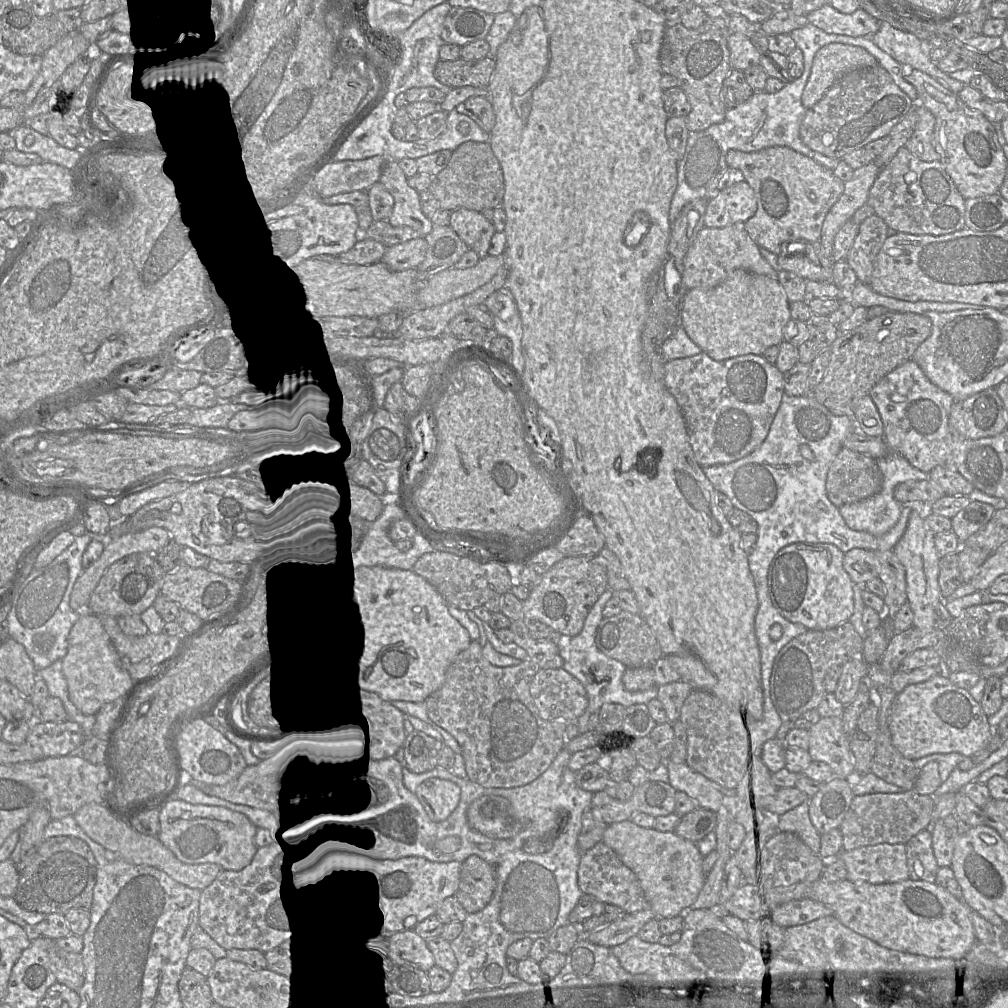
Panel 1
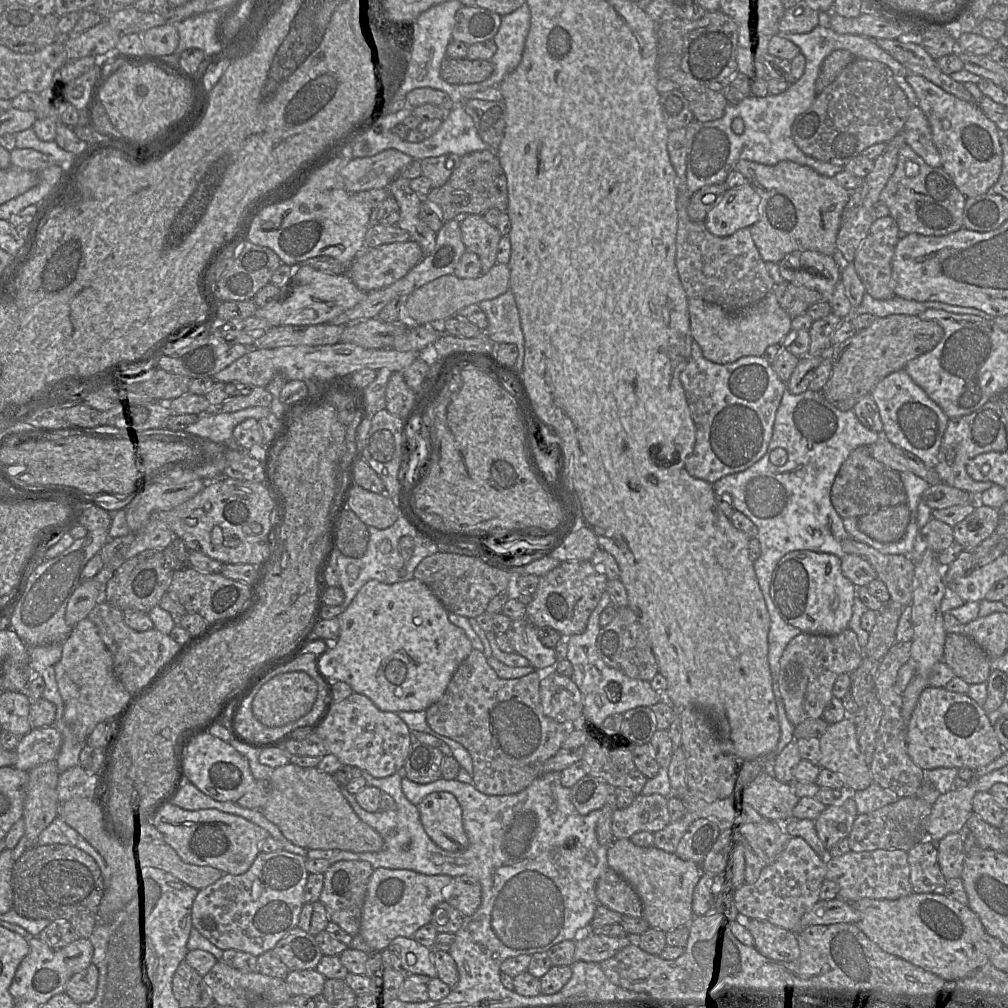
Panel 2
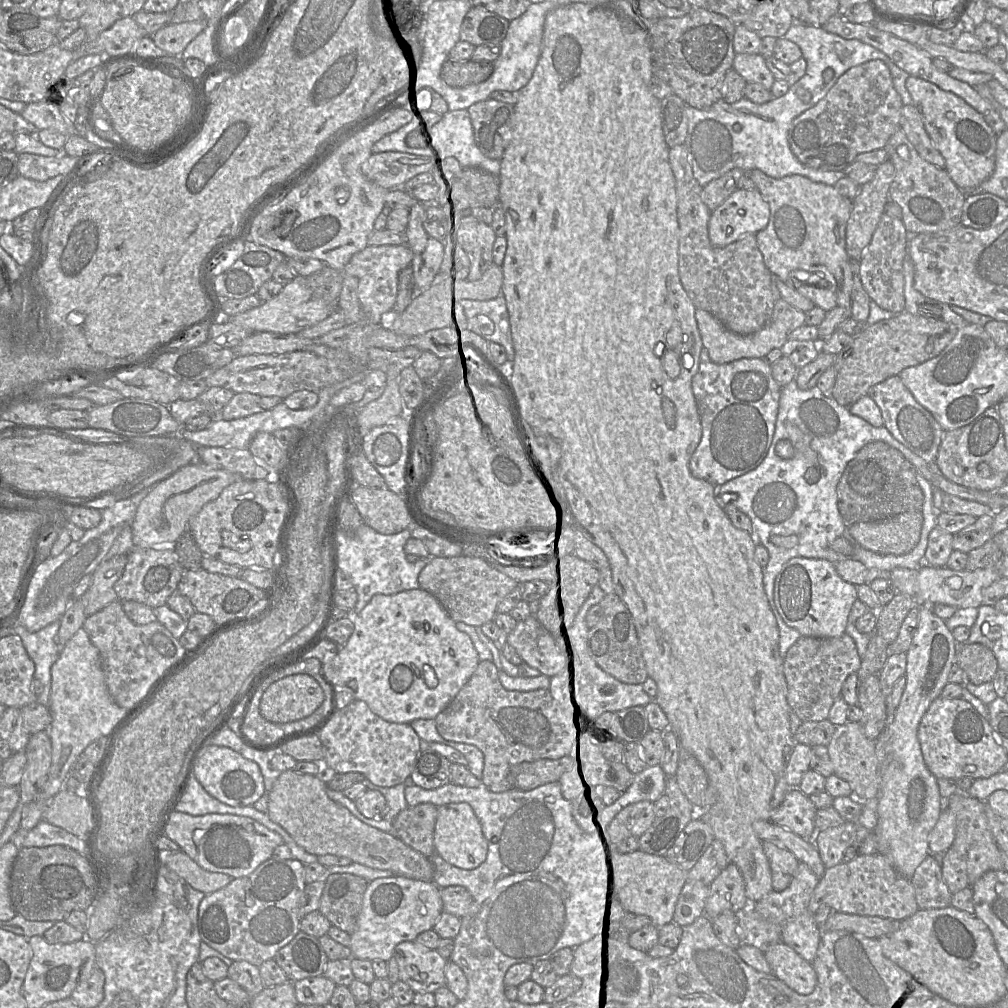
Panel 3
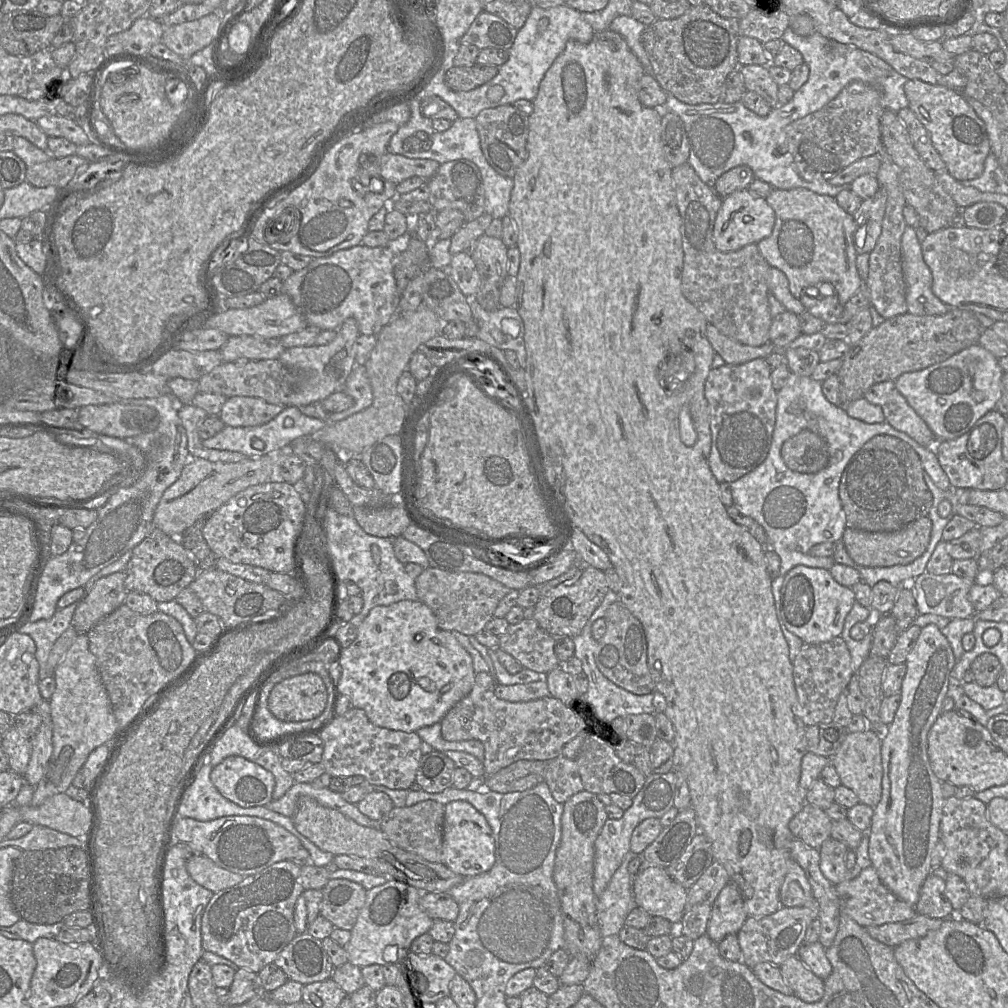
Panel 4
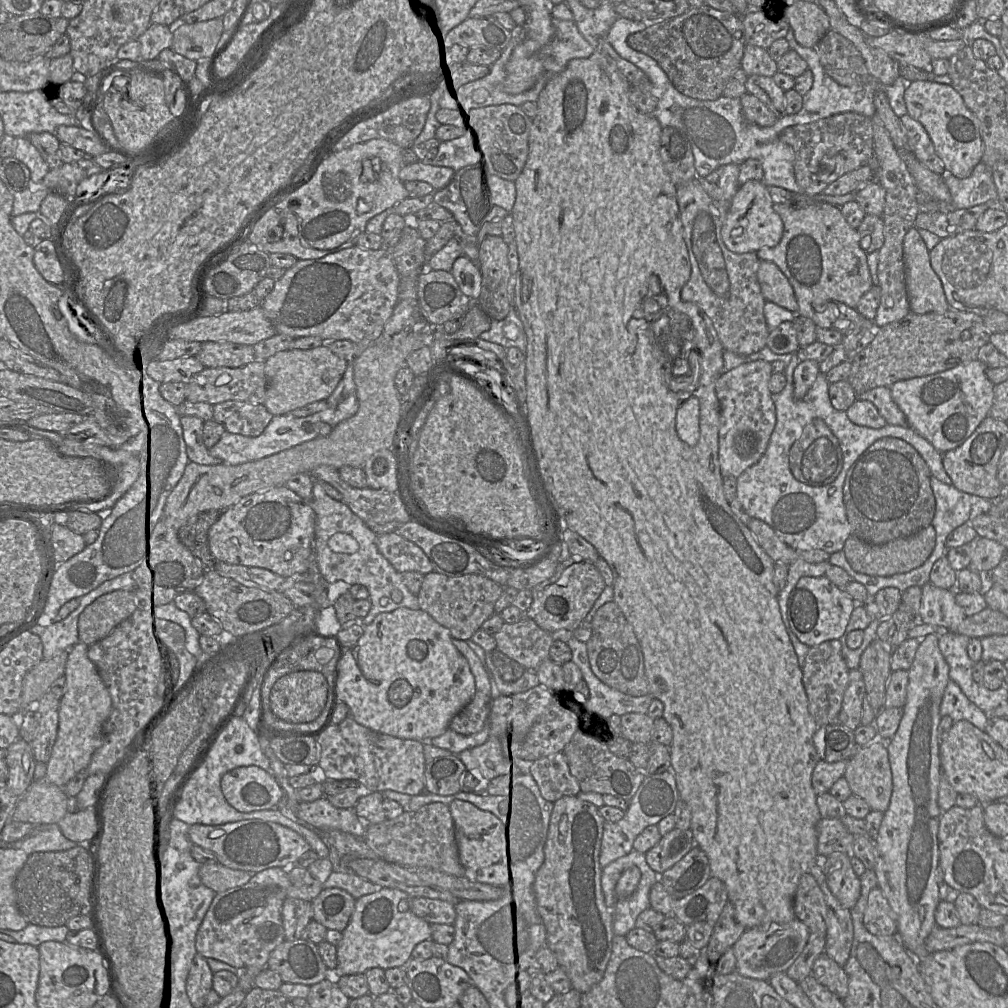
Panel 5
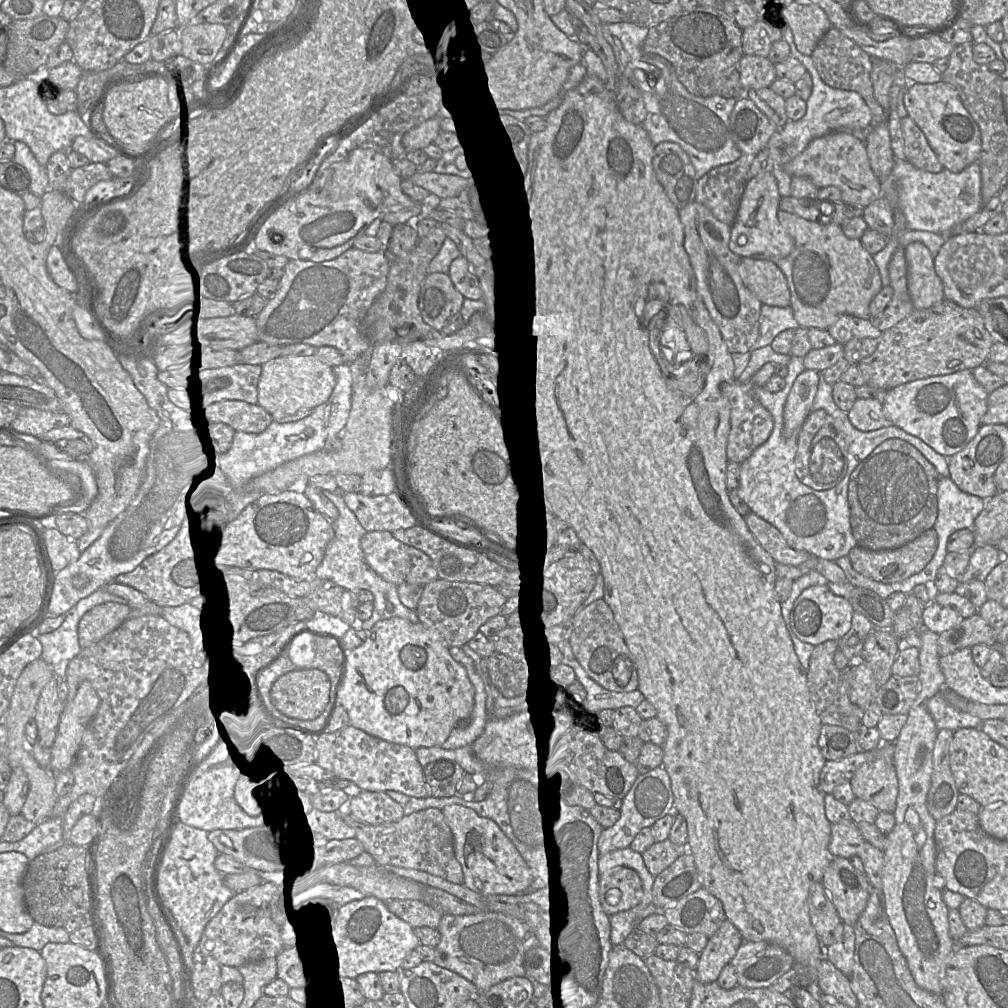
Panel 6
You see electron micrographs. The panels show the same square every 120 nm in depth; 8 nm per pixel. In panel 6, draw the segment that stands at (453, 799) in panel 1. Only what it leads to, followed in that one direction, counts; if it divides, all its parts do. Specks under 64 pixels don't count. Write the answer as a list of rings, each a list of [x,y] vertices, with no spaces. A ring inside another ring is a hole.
[[[448,805],[441,811],[453,834],[455,857],[461,864],[466,887],[483,897],[489,895],[519,895],[530,887],[532,874],[527,863],[515,845],[493,820],[479,816],[473,809],[464,805]]]

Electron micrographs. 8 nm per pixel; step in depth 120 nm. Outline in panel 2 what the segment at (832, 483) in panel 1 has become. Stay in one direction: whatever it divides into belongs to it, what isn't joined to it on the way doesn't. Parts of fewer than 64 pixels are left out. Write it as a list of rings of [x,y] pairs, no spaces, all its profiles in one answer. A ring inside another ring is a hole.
[[[869,446],[854,449],[842,463],[831,488],[832,505],[842,519],[860,518],[883,508],[902,505],[907,496],[900,472],[892,470],[876,460]]]

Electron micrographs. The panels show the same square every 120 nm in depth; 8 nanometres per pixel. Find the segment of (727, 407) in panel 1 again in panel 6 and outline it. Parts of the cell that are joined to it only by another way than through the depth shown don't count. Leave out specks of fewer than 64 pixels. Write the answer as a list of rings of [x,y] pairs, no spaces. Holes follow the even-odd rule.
[[[766,363],[754,374],[750,382],[740,382],[738,379],[733,379],[732,381],[721,384],[721,392],[729,401],[731,407],[730,431],[726,449],[728,462],[741,464],[748,459],[759,446],[764,444],[771,435],[774,428],[773,417],[755,397],[754,388],[764,387],[773,376],[774,371],[775,364]]]

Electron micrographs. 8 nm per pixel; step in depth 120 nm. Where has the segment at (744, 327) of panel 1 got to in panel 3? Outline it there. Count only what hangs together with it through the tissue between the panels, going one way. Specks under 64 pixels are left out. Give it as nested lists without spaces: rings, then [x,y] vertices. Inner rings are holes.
[[[696,309],[695,318],[703,347],[707,349],[712,362],[727,364],[742,358],[763,358],[775,348],[781,349],[788,340],[789,331],[785,327],[777,327],[773,321],[769,322],[759,331],[740,335],[728,330],[714,315],[702,309]]]

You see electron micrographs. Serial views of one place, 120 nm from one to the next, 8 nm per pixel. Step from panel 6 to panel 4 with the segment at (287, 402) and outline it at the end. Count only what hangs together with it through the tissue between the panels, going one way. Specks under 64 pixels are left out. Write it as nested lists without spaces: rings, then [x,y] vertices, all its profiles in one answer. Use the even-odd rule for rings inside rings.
[[[350,317],[336,330],[336,337],[329,344],[285,349],[278,360],[295,372],[298,377],[298,386],[288,397],[288,406],[299,408],[321,402],[334,392],[344,389],[347,377],[355,366],[354,343],[359,335],[357,321]]]

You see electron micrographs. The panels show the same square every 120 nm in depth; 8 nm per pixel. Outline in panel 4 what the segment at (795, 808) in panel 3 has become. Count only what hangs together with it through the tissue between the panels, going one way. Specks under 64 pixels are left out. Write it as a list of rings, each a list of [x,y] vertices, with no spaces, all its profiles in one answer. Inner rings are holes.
[[[806,803],[789,822],[794,837],[819,850],[831,837],[832,819],[821,808]]]

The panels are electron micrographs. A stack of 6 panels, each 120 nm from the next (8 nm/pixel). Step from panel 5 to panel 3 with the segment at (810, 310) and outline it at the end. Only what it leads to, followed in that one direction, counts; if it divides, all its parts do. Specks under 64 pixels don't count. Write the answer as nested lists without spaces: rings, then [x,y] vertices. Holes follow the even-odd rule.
[[[759,169],[745,173],[769,204],[769,223],[755,235],[765,266],[771,274],[794,287],[792,276],[795,280],[813,280],[809,275],[797,272],[807,270],[818,276],[814,279],[820,279],[823,273],[830,272],[836,279],[837,306],[851,307],[853,272],[851,259],[846,252],[846,227],[853,207],[852,200],[839,194],[834,186],[813,182],[801,175],[775,179]]]

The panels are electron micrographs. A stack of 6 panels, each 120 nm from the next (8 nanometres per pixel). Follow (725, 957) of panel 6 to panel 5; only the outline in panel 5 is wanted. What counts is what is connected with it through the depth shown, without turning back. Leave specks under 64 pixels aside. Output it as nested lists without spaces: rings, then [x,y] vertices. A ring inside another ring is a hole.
[[[728,901],[714,924],[709,943],[705,947],[709,962],[715,965],[719,958],[733,947],[745,930],[746,928],[737,921],[734,907]]]

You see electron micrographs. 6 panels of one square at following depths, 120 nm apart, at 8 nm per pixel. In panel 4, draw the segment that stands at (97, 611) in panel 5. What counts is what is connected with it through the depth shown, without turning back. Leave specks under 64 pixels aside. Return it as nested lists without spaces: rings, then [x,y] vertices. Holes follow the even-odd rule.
[[[116,572],[100,578],[80,600],[74,613],[72,626],[79,633],[87,634],[99,621],[124,604],[126,572]]]

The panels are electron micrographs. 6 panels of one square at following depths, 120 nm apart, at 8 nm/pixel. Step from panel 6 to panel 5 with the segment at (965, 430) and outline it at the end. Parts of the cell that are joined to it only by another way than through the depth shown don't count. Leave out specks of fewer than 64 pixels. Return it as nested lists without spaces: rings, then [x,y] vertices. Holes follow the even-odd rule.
[[[976,359],[928,376],[900,380],[890,386],[892,399],[906,416],[908,426],[927,439],[939,452],[945,453],[960,446],[989,415],[995,385],[987,378],[986,369]]]

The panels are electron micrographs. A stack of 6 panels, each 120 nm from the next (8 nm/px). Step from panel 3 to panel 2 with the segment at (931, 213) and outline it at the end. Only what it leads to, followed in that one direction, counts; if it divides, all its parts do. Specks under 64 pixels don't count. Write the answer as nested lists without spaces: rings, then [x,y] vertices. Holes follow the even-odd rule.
[[[905,144],[899,150],[896,169],[882,190],[879,202],[888,207],[901,233],[944,236],[963,227],[966,199],[942,167],[929,166]]]

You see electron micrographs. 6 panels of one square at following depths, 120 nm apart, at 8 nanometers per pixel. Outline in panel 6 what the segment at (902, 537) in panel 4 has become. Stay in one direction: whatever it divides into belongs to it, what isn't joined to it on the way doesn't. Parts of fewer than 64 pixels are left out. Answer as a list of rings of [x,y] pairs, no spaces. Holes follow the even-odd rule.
[[[931,528],[912,542],[892,550],[873,551],[856,545],[848,553],[852,567],[858,573],[875,581],[892,584],[919,573],[932,560],[938,547],[938,534]]]

